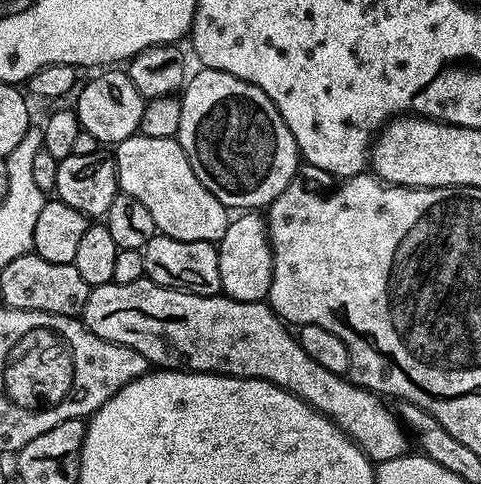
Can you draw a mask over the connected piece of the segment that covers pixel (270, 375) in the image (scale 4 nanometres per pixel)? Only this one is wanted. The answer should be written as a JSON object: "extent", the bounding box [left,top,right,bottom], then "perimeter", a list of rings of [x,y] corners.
{"extent":[83,277,410,464],"perimeter":[[[146,277],[131,281],[131,285],[111,282],[92,288],[83,312],[83,322],[91,333],[112,343],[127,345],[127,349],[135,349],[135,353],[143,353],[146,361],[157,369],[168,369],[173,373],[200,371],[215,375],[233,375],[237,379],[262,379],[266,383],[279,385],[314,407],[320,415],[326,415],[374,464],[410,454],[410,436],[401,426],[394,408],[388,407],[385,404],[388,402],[382,396],[366,387],[358,387],[344,375],[336,375],[323,369],[323,365],[318,365],[312,357],[307,357],[294,332],[277,318],[268,302],[244,303],[227,299],[222,294],[192,295],[186,291],[160,287]]]}

